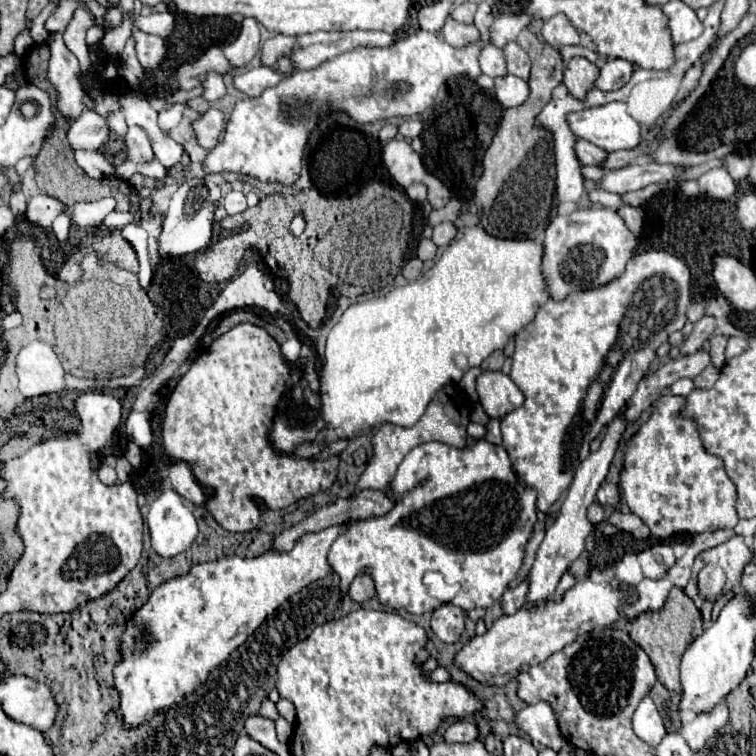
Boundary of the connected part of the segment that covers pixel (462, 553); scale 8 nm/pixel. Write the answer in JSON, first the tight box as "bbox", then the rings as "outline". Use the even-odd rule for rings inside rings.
{"bbox":[329,440,537,614],"outline":[[[479,440],[475,446],[465,450],[457,450],[441,442],[419,444],[401,462],[391,488],[397,502],[395,508],[381,518],[367,518],[349,524],[349,530],[341,534],[329,550],[329,564],[341,578],[341,592],[347,592],[359,572],[369,572],[375,580],[381,604],[389,608],[405,608],[411,614],[423,614],[439,606],[439,600],[429,594],[423,576],[427,572],[441,572],[451,586],[459,586],[459,592],[453,596],[455,606],[471,610],[495,604],[519,572],[523,562],[523,546],[527,544],[531,528],[537,520],[537,492],[527,488],[513,472],[505,448],[493,446],[487,440]]]}

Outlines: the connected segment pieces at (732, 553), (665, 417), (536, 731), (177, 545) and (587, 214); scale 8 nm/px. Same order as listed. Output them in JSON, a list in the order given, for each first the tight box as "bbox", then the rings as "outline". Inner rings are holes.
[{"bbox":[693,536,753,592],"outline":[[[733,536],[727,542],[701,552],[701,556],[697,556],[695,560],[695,568],[693,574],[697,574],[705,564],[713,562],[719,564],[725,574],[727,574],[727,584],[725,584],[725,592],[735,590],[741,584],[741,576],[743,576],[743,568],[745,564],[749,564],[753,558],[751,548],[745,544],[743,536]]]},{"bbox":[619,394,739,540],"outline":[[[665,394],[655,400],[651,420],[641,430],[637,430],[635,436],[625,444],[623,470],[619,474],[619,484],[629,510],[647,524],[655,538],[661,540],[667,540],[673,534],[703,534],[715,530],[729,530],[735,528],[739,522],[739,516],[735,512],[735,484],[727,476],[723,460],[709,454],[701,444],[697,422],[689,416],[683,416],[685,404],[687,398],[675,394]]]},{"bbox":[515,704,563,750],"outline":[[[549,704],[525,706],[521,712],[517,712],[515,724],[541,746],[551,746],[557,750],[563,744],[563,736],[557,728],[557,716],[553,716],[553,708],[549,708]]]},{"bbox":[146,488,197,558],"outline":[[[173,488],[163,490],[151,504],[146,523],[155,552],[165,558],[185,552],[197,538],[197,520]]]},{"bbox":[543,206,637,300],"outline":[[[605,206],[579,208],[567,216],[555,216],[543,240],[543,272],[549,280],[551,298],[563,300],[573,290],[607,284],[613,276],[619,276],[625,270],[637,242],[637,236],[627,228],[619,212]]]}]

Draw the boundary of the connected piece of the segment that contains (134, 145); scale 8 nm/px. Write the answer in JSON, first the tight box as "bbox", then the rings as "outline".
{"bbox":[125,126,153,162],"outline":[[[129,126],[129,132],[125,136],[127,144],[127,160],[131,162],[145,162],[153,158],[151,144],[147,140],[147,134],[139,126]]]}

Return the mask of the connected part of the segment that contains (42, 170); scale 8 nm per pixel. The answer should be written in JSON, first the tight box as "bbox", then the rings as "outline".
{"bbox":[35,115,105,202],"outline":[[[57,115],[57,126],[53,130],[53,136],[43,144],[41,152],[35,158],[35,170],[37,170],[37,186],[41,188],[41,192],[51,192],[55,198],[59,198],[61,202],[97,202],[105,192],[103,192],[103,184],[99,180],[89,178],[75,162],[73,158],[73,150],[69,146],[67,140],[67,130],[69,130],[71,122],[62,115]]]}

